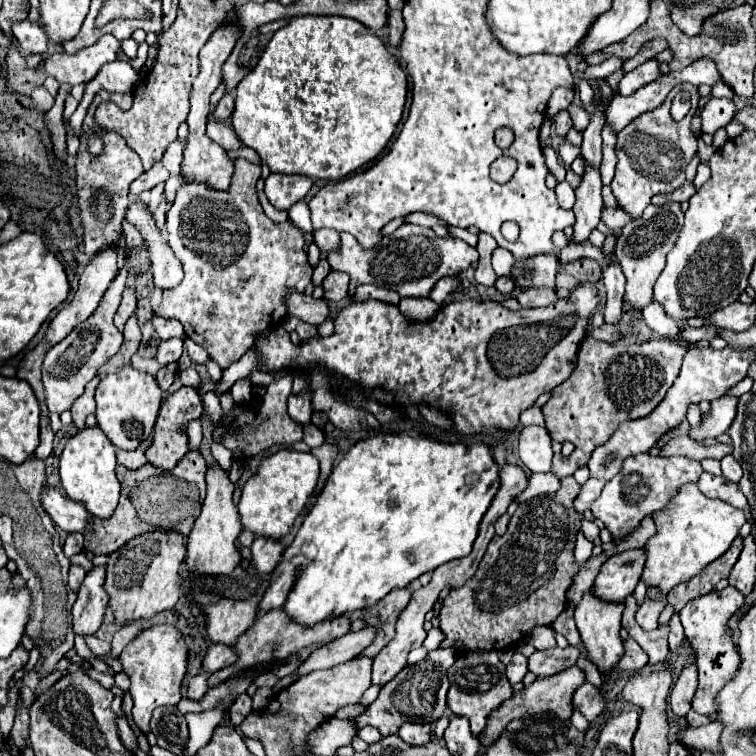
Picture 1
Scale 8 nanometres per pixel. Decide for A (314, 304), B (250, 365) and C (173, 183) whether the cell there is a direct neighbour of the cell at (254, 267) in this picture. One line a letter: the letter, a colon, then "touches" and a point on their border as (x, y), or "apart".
A: touches (286, 293)
B: touches (238, 359)
C: touches (176, 193)

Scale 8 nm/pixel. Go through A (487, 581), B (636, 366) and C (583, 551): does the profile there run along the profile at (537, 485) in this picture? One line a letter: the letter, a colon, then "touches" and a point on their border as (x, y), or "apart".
A: touches (542, 495)
B: touches (555, 476)
C: apart

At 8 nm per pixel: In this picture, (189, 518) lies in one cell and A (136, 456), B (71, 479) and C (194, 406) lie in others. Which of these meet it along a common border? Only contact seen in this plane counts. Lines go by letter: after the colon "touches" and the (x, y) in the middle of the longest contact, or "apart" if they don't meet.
A: touches (129, 468)
B: touches (119, 495)
C: touches (169, 468)

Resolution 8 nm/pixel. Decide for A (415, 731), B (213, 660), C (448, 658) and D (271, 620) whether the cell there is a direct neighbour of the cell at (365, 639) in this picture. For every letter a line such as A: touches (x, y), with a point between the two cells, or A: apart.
A: apart
B: apart
C: apart
D: touches (337, 638)

